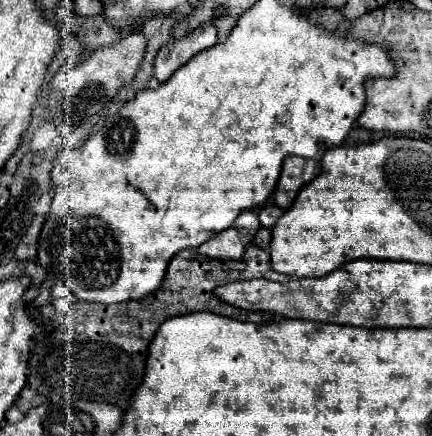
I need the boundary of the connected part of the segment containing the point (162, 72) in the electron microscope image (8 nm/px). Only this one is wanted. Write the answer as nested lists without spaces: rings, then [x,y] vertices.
[[[203,23],[195,31],[187,33],[181,39],[175,39],[159,49],[155,61],[155,77],[159,83],[165,83],[177,69],[181,69],[191,57],[213,47],[217,43],[217,27],[213,23]]]

